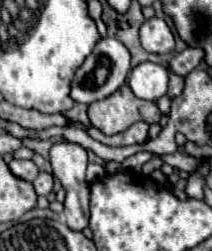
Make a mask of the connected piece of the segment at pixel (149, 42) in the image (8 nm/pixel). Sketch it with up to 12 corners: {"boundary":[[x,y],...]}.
{"boundary":[[152,17],[140,27],[140,43],[150,53],[174,51],[166,21]]}

